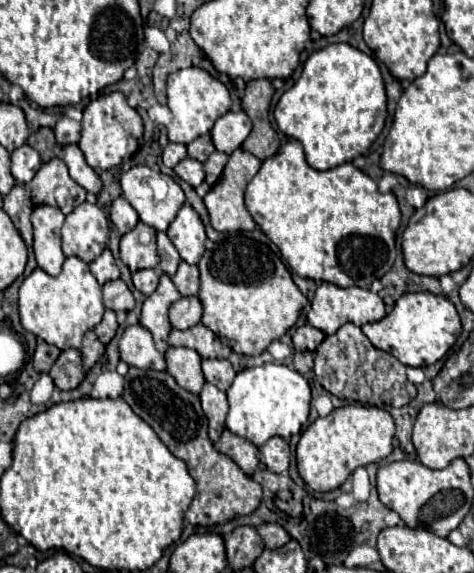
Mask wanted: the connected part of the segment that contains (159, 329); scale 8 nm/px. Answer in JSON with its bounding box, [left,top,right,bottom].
[141,273,181,349]

